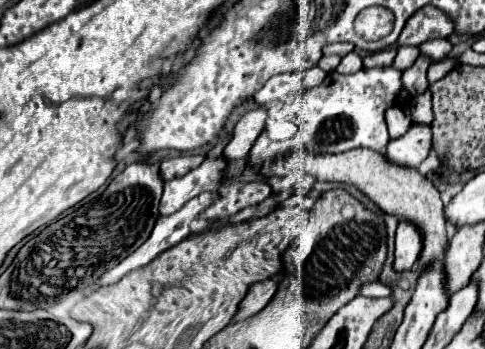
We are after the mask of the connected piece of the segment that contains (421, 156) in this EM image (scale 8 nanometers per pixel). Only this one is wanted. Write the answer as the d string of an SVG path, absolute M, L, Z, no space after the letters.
M412 125L410 131L390 141L386 147L386 157L404 167L418 167L432 149L432 131L426 125Z

